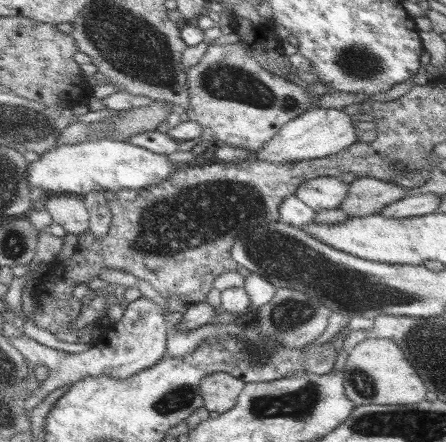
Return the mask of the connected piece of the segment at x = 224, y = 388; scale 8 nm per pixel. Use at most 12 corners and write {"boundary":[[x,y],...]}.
{"boundary":[[223,372],[199,382],[201,407],[230,410],[244,383]]}

